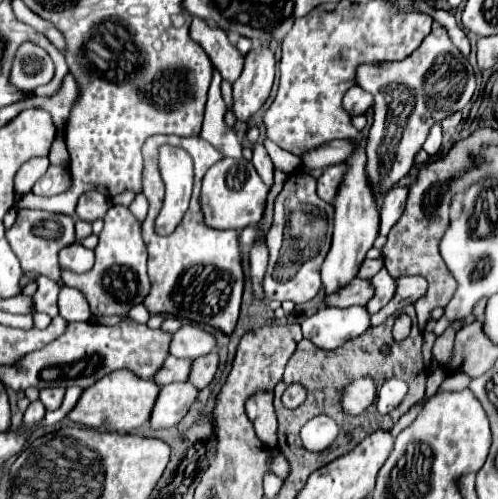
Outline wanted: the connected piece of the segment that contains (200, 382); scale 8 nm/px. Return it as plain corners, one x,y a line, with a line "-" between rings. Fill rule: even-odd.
216,351
194,359
194,371
190,373
190,381
194,385
198,385
198,389
204,389
214,379
214,375
218,371
218,365
220,365
220,357
218,357

